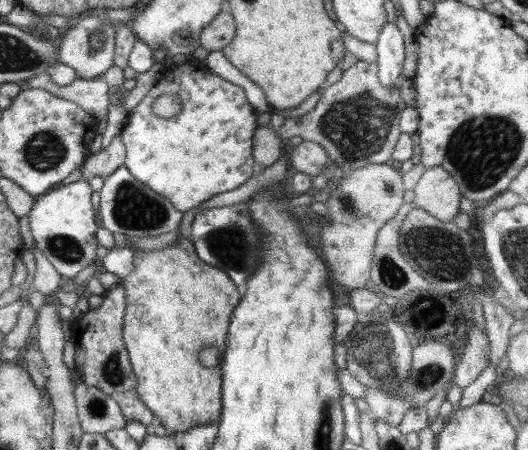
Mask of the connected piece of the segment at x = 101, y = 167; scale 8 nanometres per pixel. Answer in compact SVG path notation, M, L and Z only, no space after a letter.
M119 134L113 138L105 150L100 150L99 153L86 158L81 178L89 182L95 175L101 178L109 177L118 167L124 165L125 158L126 147Z

